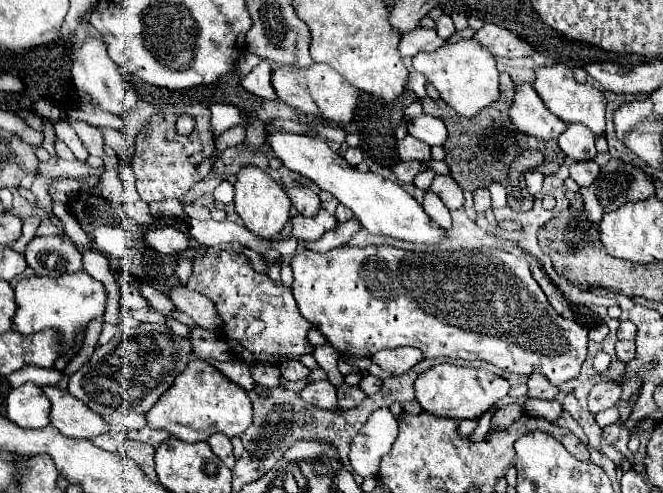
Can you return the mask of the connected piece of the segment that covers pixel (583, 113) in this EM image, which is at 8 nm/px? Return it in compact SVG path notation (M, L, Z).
M552 64L546 68L538 68L534 88L536 88L538 96L542 98L542 102L546 104L546 108L550 108L566 124L580 122L580 124L588 126L596 136L600 136L606 130L606 118L604 118L606 96L602 94L600 88L596 88L588 82L578 84L572 76L572 70L566 64Z

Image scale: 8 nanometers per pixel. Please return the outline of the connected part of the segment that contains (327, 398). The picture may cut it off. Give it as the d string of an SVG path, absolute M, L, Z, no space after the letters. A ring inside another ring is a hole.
M320 380L320 382L310 382L306 384L306 388L300 392L300 396L304 398L304 402L318 406L318 408L326 408L326 410L336 410L338 402L336 402L336 388L330 384L330 380Z

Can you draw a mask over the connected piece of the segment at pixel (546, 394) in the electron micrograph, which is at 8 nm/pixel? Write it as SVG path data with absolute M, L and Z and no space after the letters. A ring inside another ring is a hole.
M532 374L528 380L528 396L530 398L542 398L542 400L554 400L558 394L558 388L550 384L542 374Z

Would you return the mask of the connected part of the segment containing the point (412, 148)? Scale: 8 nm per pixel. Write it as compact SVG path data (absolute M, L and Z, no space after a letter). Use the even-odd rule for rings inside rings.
M406 136L404 140L398 142L398 156L400 160L418 160L418 162L428 162L430 156L430 146L416 140L414 136Z

